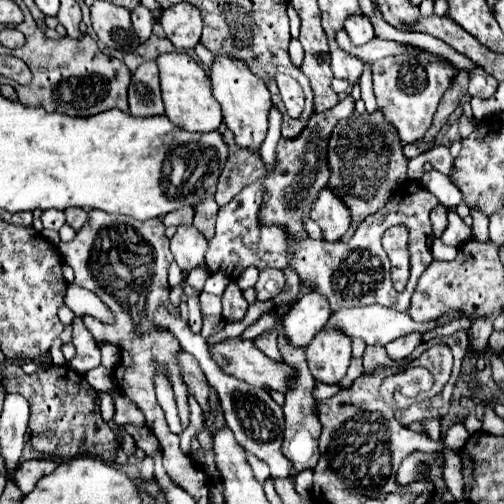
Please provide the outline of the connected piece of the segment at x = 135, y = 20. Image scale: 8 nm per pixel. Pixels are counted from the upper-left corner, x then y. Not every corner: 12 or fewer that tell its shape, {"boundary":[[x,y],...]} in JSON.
{"boundary":[[144,6],[132,12],[140,44],[150,38],[154,18]]}

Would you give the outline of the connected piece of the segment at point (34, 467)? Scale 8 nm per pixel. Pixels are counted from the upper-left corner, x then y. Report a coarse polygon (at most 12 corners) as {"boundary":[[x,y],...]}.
{"boundary":[[34,458],[18,466],[14,482],[28,494],[38,480],[58,468],[52,458]]}

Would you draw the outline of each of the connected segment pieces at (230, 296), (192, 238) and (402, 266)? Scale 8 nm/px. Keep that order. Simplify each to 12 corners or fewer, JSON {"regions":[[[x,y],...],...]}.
{"regions":[[[236,282],[222,294],[222,316],[232,322],[246,314],[248,302]],[[178,226],[170,240],[184,272],[204,262],[208,242],[196,226]],[[408,229],[386,230],[382,246],[390,258],[393,286],[410,278]]]}

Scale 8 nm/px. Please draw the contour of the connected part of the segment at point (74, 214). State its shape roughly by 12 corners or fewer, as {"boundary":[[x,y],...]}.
{"boundary":[[66,208],[66,222],[74,230],[86,224],[86,210]]}

